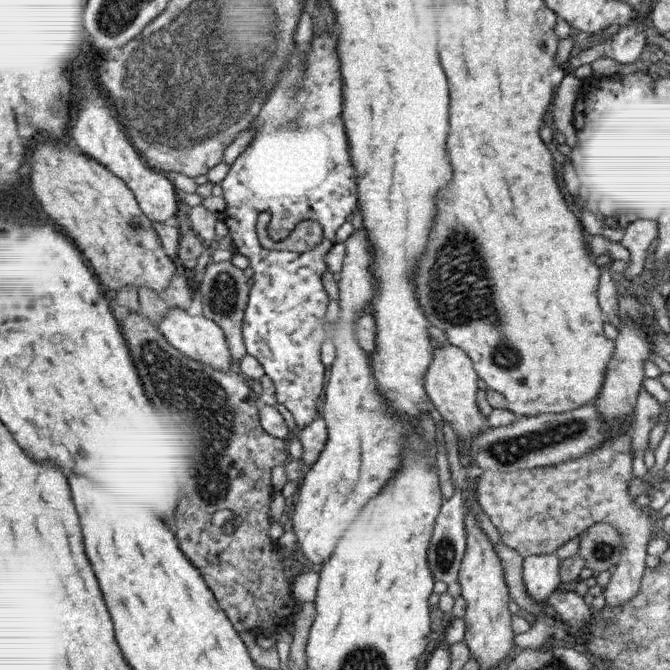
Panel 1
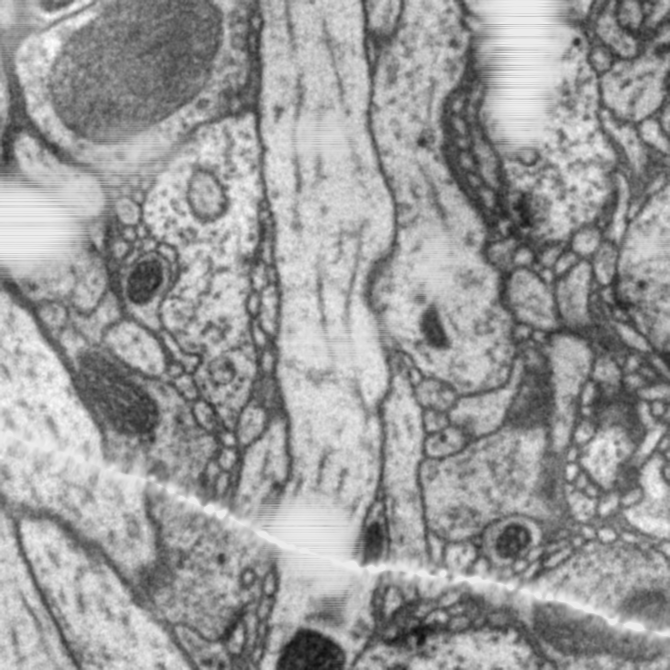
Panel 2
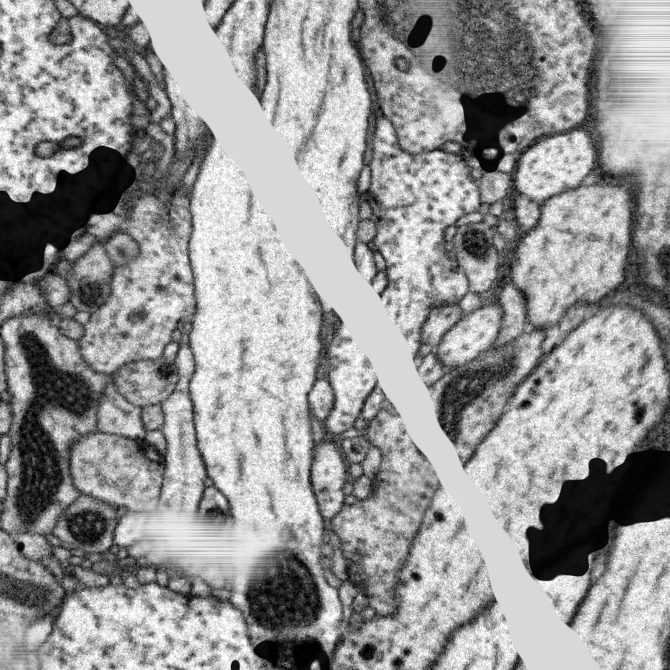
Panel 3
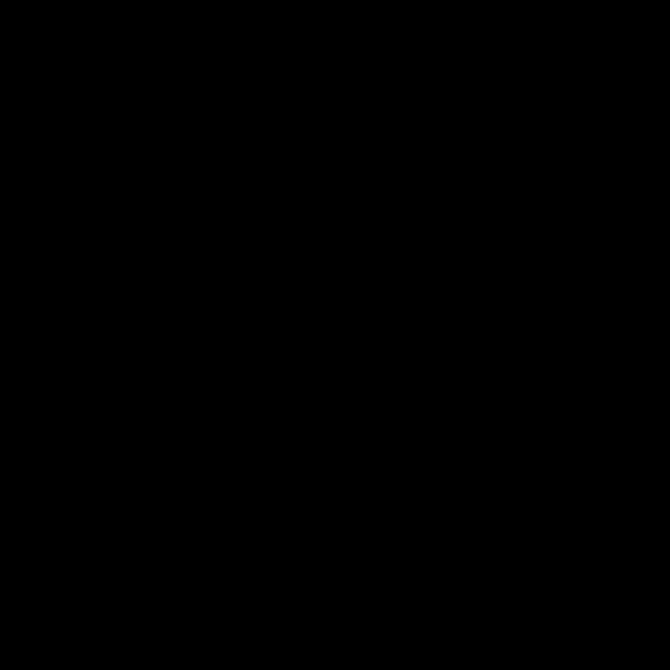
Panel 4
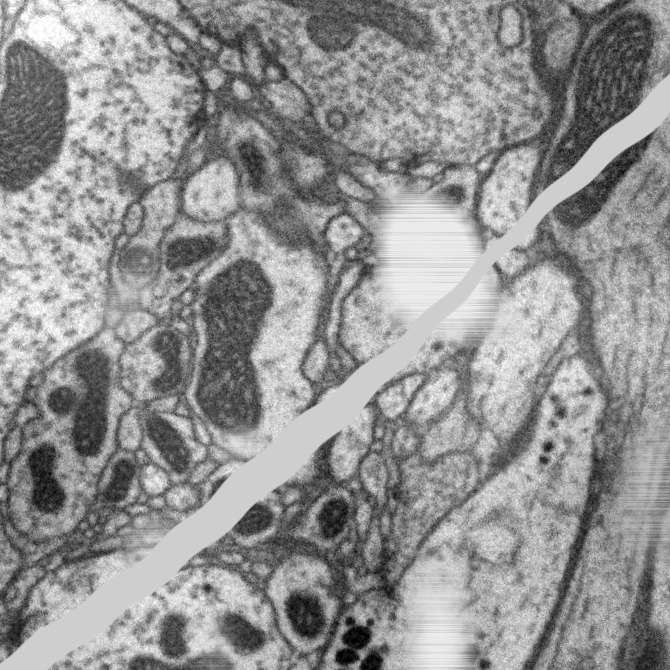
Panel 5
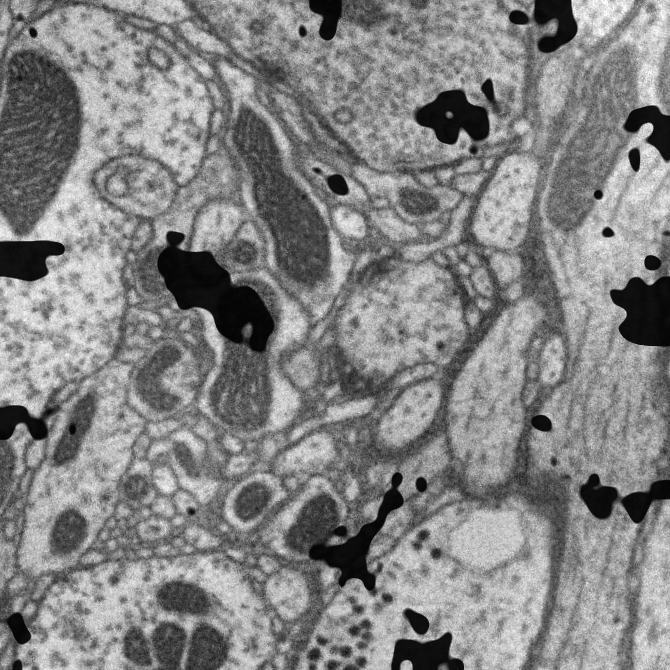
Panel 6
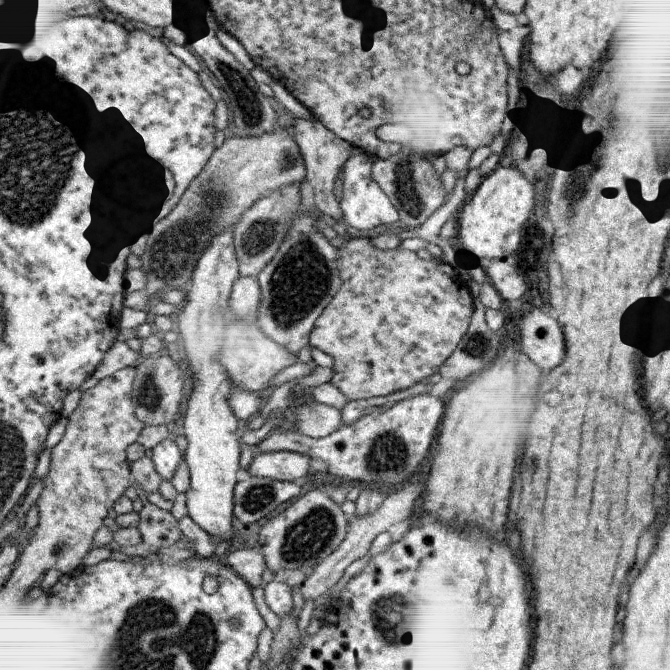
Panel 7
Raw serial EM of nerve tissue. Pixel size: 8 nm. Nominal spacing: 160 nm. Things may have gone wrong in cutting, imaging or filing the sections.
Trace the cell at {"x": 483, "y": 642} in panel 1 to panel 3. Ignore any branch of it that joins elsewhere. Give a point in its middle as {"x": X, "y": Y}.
{"x": 185, "y": 477}

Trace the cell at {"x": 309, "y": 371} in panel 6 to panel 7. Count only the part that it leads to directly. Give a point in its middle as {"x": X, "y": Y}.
{"x": 250, "y": 359}

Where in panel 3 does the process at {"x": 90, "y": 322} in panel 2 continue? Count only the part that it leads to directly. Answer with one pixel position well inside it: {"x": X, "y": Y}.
{"x": 514, "y": 325}

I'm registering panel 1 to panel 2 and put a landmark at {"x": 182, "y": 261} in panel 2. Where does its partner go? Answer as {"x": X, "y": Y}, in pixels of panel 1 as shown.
{"x": 256, "y": 272}

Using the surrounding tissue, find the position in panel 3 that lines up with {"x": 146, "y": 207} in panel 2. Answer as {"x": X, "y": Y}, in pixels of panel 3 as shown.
{"x": 476, "y": 177}

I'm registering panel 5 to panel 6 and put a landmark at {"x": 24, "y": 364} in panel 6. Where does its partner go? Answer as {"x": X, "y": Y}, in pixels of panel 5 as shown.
{"x": 12, "y": 350}

